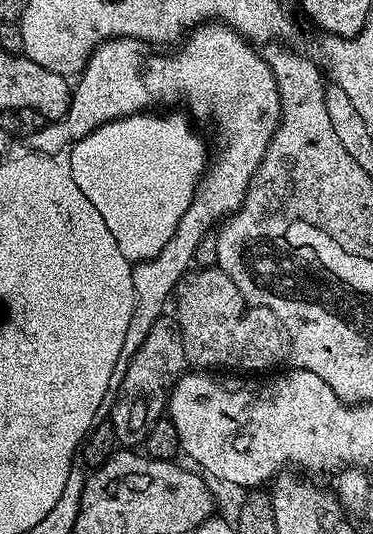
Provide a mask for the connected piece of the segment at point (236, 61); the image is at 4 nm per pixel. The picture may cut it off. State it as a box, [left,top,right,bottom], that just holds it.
[29,21,281,393]

